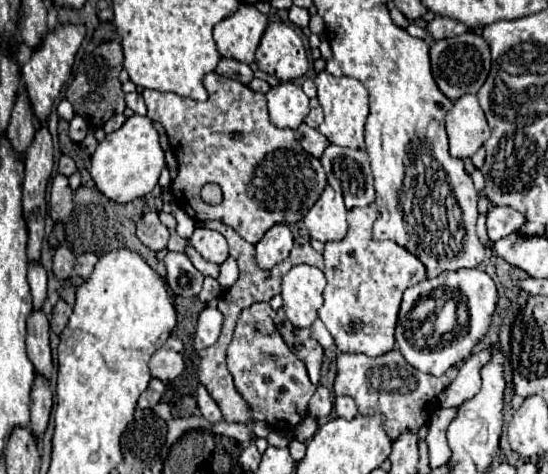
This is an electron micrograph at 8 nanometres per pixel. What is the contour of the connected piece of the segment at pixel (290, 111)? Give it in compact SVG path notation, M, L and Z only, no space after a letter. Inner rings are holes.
M281 82L267 92L269 118L279 128L297 130L299 124L309 114L309 98L301 90L301 86L293 82Z

